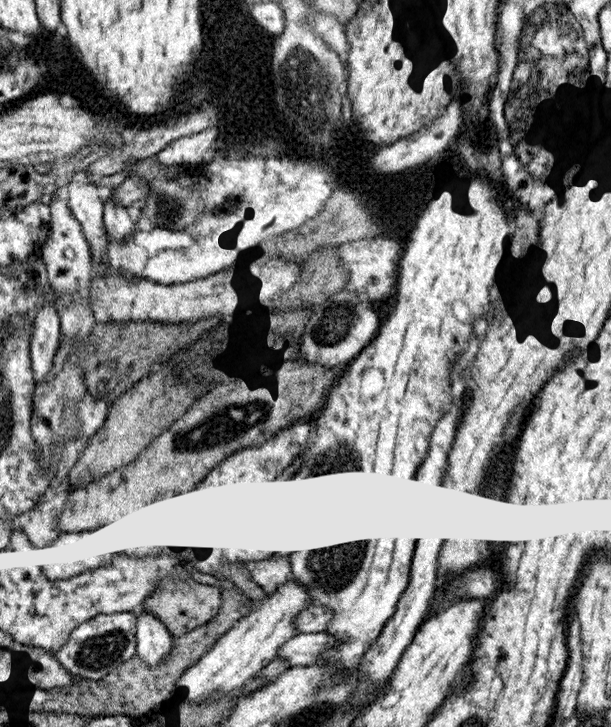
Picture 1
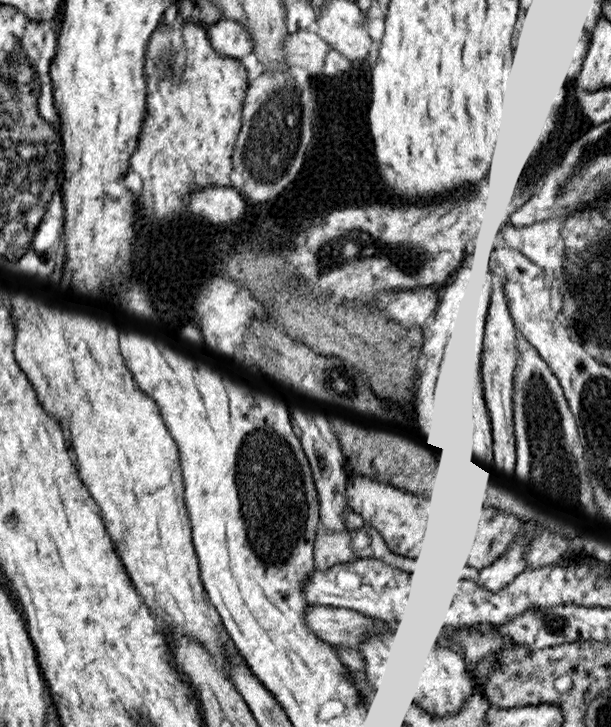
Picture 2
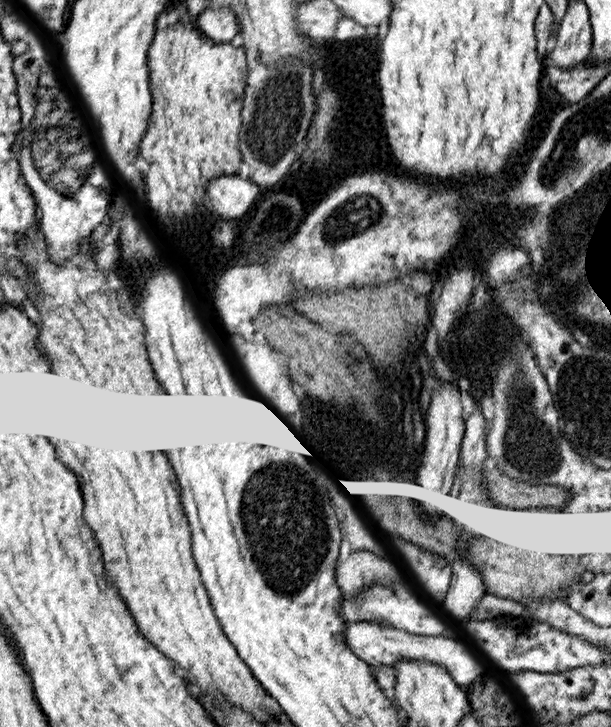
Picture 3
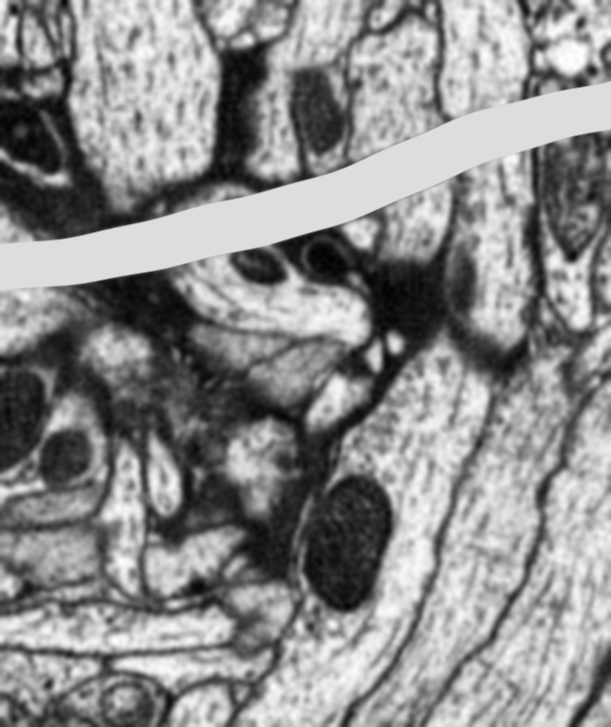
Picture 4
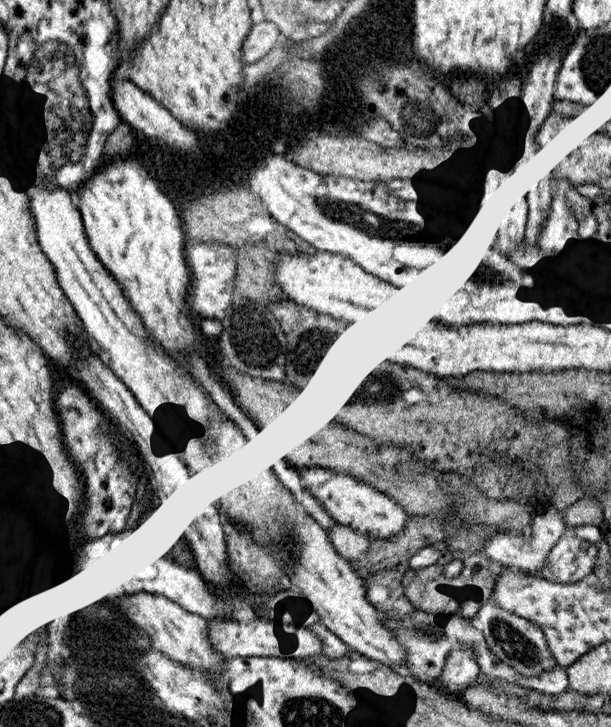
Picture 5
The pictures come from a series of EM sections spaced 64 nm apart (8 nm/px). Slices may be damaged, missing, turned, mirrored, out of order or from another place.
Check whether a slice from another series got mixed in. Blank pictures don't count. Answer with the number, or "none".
none

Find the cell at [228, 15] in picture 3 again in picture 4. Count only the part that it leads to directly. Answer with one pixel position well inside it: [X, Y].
[389, 9]

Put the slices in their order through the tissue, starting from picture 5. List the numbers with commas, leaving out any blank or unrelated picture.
5, 1, 2, 3, 4

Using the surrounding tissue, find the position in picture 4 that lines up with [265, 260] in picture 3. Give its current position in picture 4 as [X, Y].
[329, 290]

